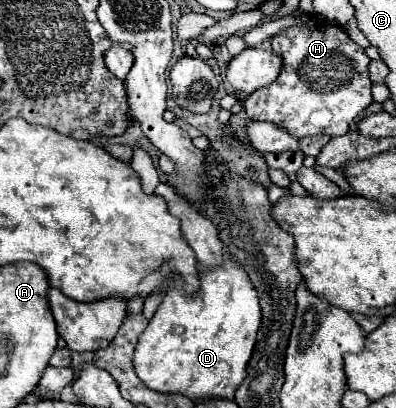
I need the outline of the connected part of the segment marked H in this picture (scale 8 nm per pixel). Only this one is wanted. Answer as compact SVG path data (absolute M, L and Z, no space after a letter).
M309 18L305 24L301 26L293 26L289 30L285 30L283 34L271 38L271 46L273 52L277 56L281 56L283 60L283 68L279 78L265 90L255 90L249 94L249 98L245 98L243 106L247 110L247 118L249 120L265 120L265 122L273 122L275 126L287 130L291 136L295 138L303 138L303 136L315 136L315 134L327 134L327 136L343 136L349 130L351 120L355 120L371 102L371 80L369 80L369 56L365 54L365 50L361 46L357 46L343 28L329 24L329 22L321 22L315 18Z

